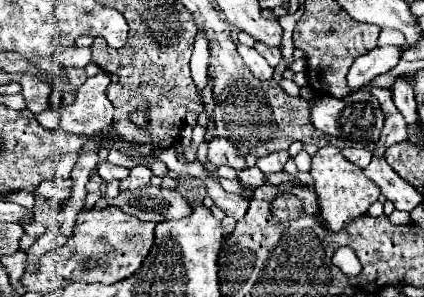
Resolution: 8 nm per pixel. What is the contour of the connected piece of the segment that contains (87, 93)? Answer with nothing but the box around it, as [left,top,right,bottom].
[56,62,114,135]

